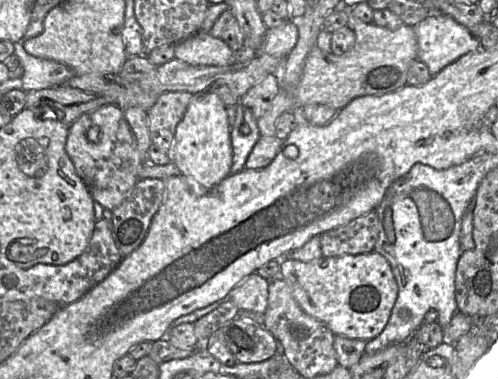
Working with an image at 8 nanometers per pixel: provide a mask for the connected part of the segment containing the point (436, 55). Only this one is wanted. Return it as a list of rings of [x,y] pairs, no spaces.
[[[444,14],[429,15],[412,29],[417,38],[417,58],[428,67],[431,76],[480,48],[475,36]]]

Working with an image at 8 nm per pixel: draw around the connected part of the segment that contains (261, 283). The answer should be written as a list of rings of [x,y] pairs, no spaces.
[[[254,272],[237,285],[225,299],[231,300],[239,310],[264,314],[268,303],[269,282]]]

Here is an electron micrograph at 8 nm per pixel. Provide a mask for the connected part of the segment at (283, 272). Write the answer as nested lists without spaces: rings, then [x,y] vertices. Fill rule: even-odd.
[[[379,253],[320,257],[299,261],[283,257],[279,276],[287,281],[301,309],[325,324],[336,337],[370,341],[384,329],[396,302],[398,286],[390,264]]]

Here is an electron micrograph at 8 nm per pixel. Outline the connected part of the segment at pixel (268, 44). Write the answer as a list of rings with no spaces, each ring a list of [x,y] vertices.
[[[285,21],[277,28],[267,29],[259,53],[284,59],[298,41],[297,21]]]

